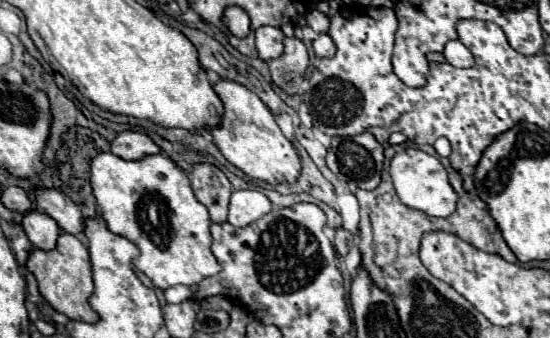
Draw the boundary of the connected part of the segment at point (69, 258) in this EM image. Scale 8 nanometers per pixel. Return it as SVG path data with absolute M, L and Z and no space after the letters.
M61 232L57 246L49 252L31 248L29 260L27 260L27 270L35 276L39 294L61 314L65 314L71 320L83 320L83 322L95 322L97 314L91 310L87 304L87 298L93 292L93 280L91 280L91 262L89 262L89 252L85 244L75 238L73 234Z

